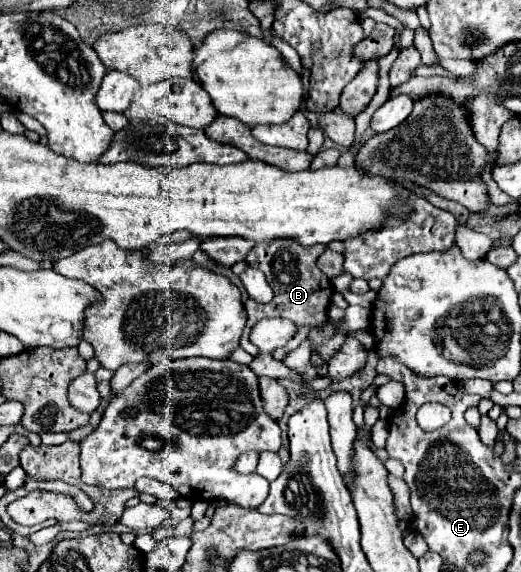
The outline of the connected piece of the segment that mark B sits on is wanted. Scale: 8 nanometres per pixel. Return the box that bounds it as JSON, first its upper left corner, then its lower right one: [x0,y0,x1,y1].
[239,240,335,362]

